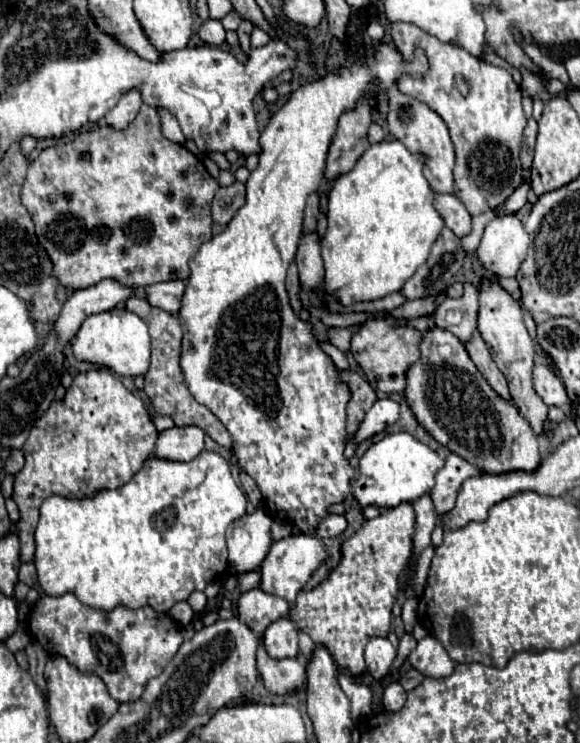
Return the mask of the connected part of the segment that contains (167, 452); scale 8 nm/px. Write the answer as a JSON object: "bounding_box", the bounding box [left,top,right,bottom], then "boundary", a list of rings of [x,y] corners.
{"bounding_box":[155,426,205,462],"boundary":[[[185,426],[185,428],[169,428],[159,432],[157,444],[155,444],[155,456],[161,460],[181,460],[189,462],[203,450],[205,432],[197,426]]]}

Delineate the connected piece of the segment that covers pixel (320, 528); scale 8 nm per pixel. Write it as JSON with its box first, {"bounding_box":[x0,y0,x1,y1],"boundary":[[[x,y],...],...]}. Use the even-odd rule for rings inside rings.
{"bounding_box":[315,514,347,538],"boundary":[[[327,514],[325,518],[321,518],[321,522],[315,528],[315,534],[319,538],[333,538],[339,536],[343,530],[347,528],[347,520],[343,516],[335,516],[335,514]]]}

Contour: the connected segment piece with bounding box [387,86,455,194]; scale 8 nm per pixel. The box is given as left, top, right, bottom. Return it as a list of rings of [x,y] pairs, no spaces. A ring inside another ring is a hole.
[[[391,86],[389,88],[387,128],[409,150],[421,152],[429,158],[429,162],[425,166],[425,178],[429,180],[429,184],[433,186],[433,190],[437,194],[455,194],[455,186],[453,186],[455,152],[453,152],[453,144],[451,144],[451,138],[449,138],[447,124],[443,122],[443,118],[435,110],[431,110],[427,104],[419,102],[417,98],[411,98],[411,96],[399,92],[397,86]]]

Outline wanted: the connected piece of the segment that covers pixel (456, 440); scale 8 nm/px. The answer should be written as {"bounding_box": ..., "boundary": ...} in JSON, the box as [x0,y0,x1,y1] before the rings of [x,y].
{"bounding_box":[405,328,541,474],"boundary":[[[431,328],[425,334],[421,342],[421,360],[413,364],[407,372],[405,400],[415,412],[417,420],[441,446],[465,458],[469,464],[477,466],[487,474],[507,474],[507,472],[519,472],[519,470],[535,472],[537,466],[541,464],[537,434],[533,434],[529,422],[521,418],[519,410],[511,402],[501,400],[493,392],[493,388],[487,384],[487,380],[471,362],[461,340],[443,328]]]}

